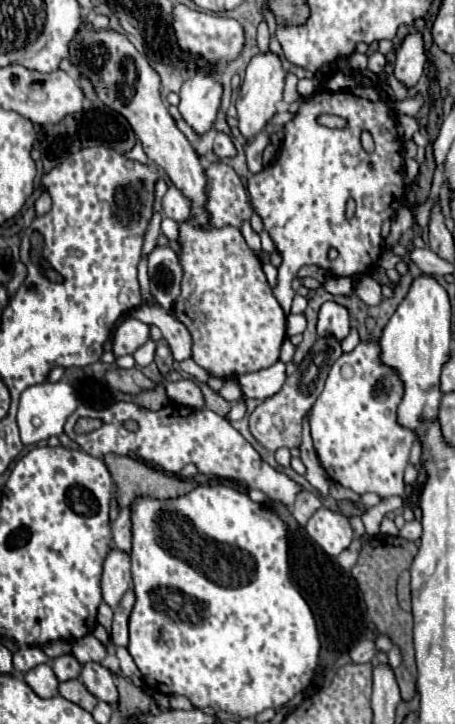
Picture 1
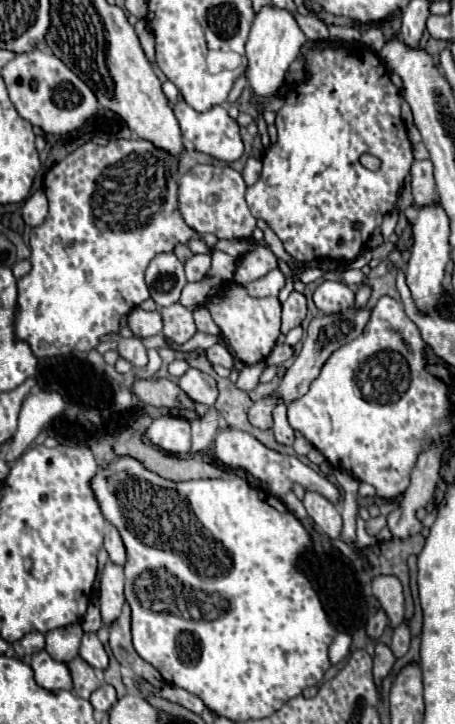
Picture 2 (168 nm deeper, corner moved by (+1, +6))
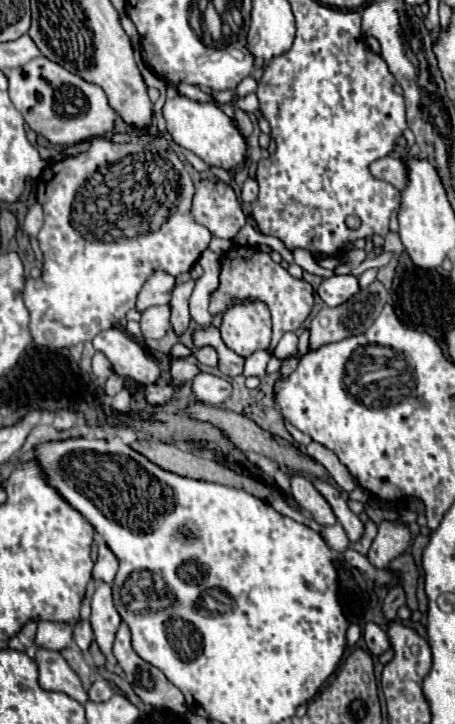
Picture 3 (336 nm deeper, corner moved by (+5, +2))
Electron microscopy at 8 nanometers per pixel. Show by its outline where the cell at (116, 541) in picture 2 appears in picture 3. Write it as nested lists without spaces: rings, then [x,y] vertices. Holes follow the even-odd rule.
[[[97,536],[95,540],[99,544],[99,558],[97,558],[95,568],[93,568],[93,578],[111,584],[113,578],[115,578],[115,574],[117,574],[117,568],[119,568],[117,556],[109,550],[109,546],[105,544],[105,540],[101,536]]]

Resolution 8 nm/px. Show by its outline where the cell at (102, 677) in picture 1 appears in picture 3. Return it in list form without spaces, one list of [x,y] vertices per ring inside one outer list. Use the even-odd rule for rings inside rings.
[[[81,620],[75,624],[75,632],[73,632],[73,640],[79,646],[81,652],[89,652],[89,646],[93,642],[93,630],[91,624],[87,620]]]

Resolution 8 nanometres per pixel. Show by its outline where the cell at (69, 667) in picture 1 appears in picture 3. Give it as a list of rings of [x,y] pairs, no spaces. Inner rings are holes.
[[[39,622],[35,644],[47,650],[65,650],[73,642],[73,626],[65,622]]]

